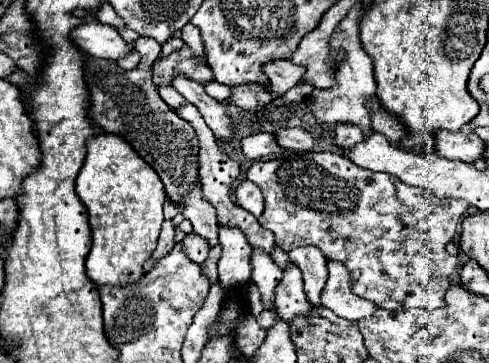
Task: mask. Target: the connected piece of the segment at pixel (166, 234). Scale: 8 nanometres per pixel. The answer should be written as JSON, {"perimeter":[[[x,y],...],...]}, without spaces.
{"perimeter":[[[165,220],[163,222],[163,228],[161,228],[161,234],[159,234],[159,244],[153,252],[153,260],[161,260],[165,254],[169,254],[169,250],[175,246],[175,226],[173,226],[173,220]]]}

